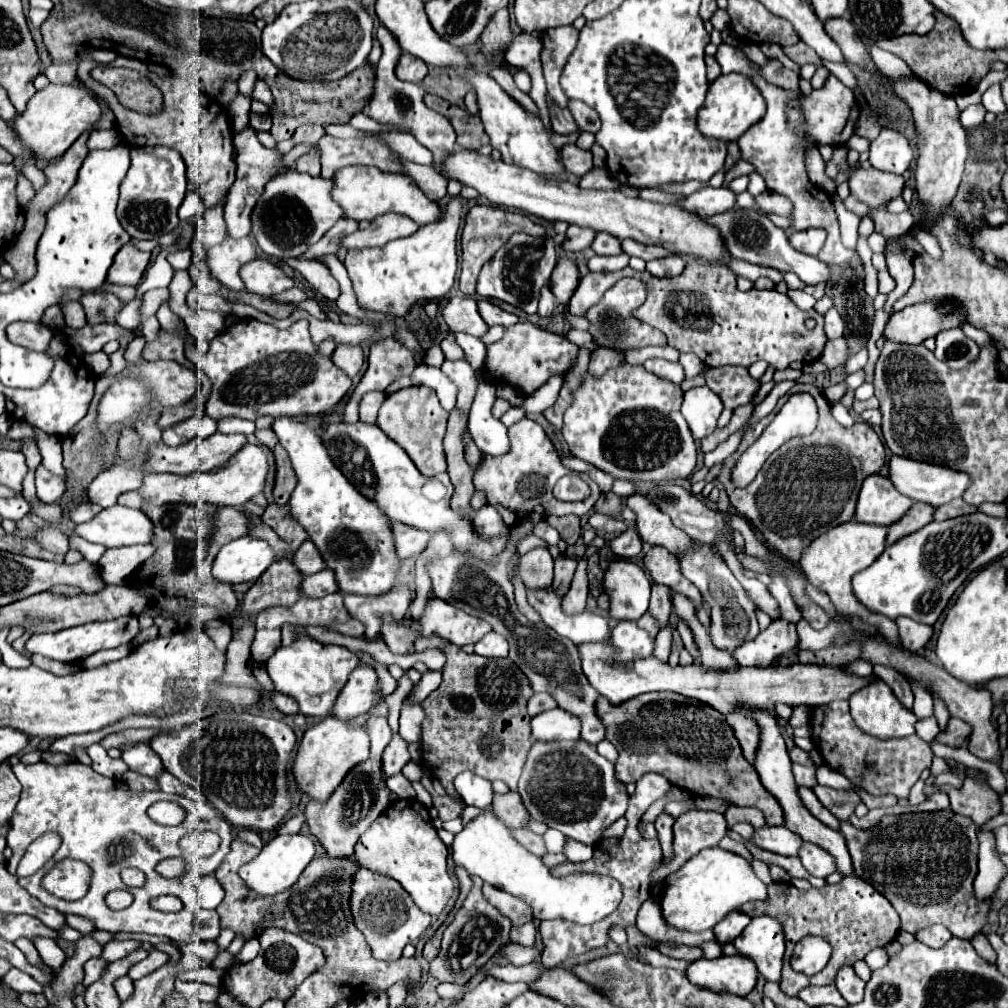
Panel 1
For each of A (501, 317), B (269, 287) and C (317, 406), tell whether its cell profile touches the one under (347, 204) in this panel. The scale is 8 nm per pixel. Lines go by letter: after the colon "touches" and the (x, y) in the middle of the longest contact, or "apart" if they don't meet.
A: apart
B: apart
C: apart

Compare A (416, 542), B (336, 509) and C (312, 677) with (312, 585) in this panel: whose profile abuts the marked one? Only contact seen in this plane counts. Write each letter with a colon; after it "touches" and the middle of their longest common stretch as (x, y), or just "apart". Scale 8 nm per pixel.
A: apart
B: touches (333, 576)
C: apart

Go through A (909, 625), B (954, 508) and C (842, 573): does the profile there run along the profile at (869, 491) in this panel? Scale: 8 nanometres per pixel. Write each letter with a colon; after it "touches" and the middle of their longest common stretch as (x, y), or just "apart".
A: apart
B: apart
C: touches (870, 523)

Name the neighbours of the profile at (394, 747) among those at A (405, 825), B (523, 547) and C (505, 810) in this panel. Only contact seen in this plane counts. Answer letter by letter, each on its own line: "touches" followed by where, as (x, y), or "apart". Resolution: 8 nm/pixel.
A: apart
B: apart
C: apart

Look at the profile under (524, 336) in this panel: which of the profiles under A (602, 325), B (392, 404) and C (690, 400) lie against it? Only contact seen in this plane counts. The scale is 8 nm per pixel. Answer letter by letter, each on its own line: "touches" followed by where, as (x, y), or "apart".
A: apart
B: apart
C: apart

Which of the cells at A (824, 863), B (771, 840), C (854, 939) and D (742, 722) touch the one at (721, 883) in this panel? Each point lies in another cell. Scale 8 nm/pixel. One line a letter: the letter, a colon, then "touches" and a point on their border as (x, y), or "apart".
A: apart
B: apart
C: touches (756, 900)
D: apart

